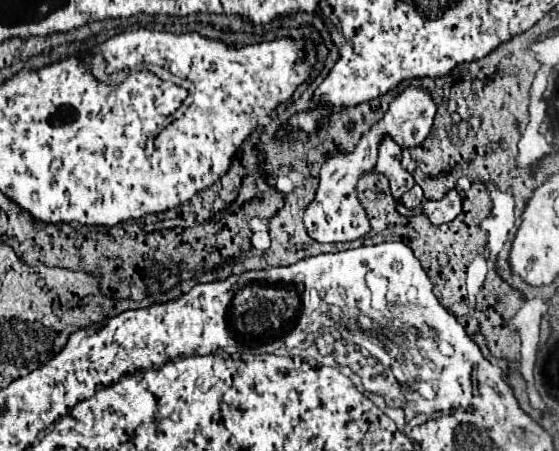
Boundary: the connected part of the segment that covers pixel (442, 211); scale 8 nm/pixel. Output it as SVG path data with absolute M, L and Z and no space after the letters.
M450 189L440 201L424 201L418 211L404 209L402 205L398 205L398 211L400 211L400 215L414 215L414 213L422 211L430 217L430 221L434 225L442 225L442 223L454 221L462 213L462 197L456 189Z

